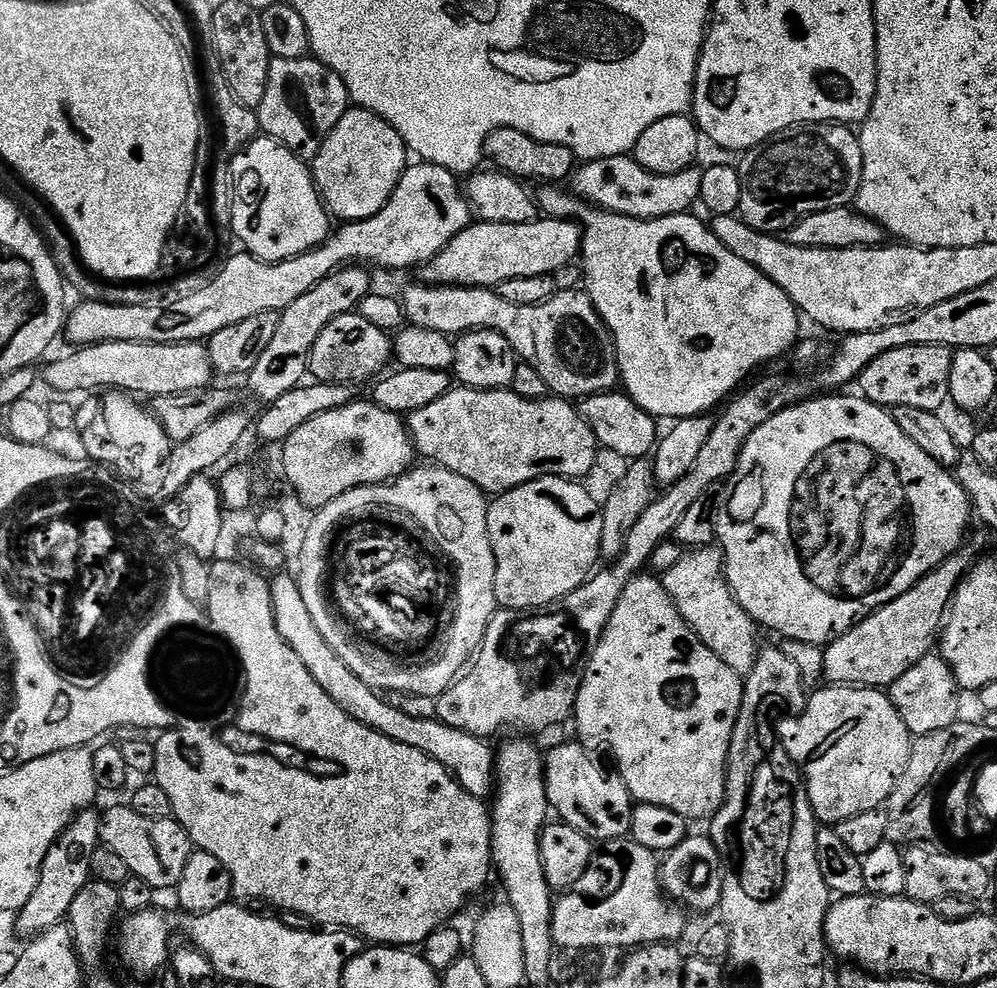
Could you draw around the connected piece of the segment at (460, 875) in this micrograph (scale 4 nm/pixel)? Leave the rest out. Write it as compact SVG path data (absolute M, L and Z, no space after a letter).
M216 558L216 559L213 559L213 560L212 560L212 561L211 561L211 564L210 564L210 570L209 570L209 576L210 576L210 586L209 586L209 596L208 596L208 600L207 600L207 603L206 603L206 611L207 611L207 613L208 613L208 620L209 620L209 621L210 621L210 622L214 622L214 623L215 623L215 627L214 627L214 629L216 629L216 630L217 630L217 631L223 631L223 632L227 632L227 633L228 633L228 636L231 636L231 637L232 637L232 640L235 640L235 643L236 643L236 646L237 646L237 648L238 648L238 649L240 649L240 652L244 652L244 664L248 664L248 704L244 704L244 712L248 712L248 716L256 716L256 724L252 724L252 720L248 720L248 724L244 724L244 728L248 728L248 729L249 729L249 728L253 728L253 729L255 729L255 728L264 728L264 732L268 732L268 744L260 744L260 740L252 740L252 744L248 744L248 752L252 752L252 756L248 756L248 752L240 752L240 748L236 748L236 752L232 752L232 748L224 748L224 744L222 744L222 743L220 743L220 740L216 740L216 736L212 736L212 733L213 733L213 732L214 732L214 731L215 731L215 729L216 729L216 728L215 728L215 727L213 727L213 725L212 725L212 724L211 724L211 723L208 723L208 722L201 722L201 721L199 721L199 720L190 720L190 721L187 721L187 722L181 722L181 723L179 723L179 724L177 724L177 725L176 725L176 727L174 727L174 728L170 728L170 729L167 729L167 730L164 730L164 731L161 731L161 732L160 732L160 733L159 733L159 735L157 735L157 736L160 736L160 737L158 737L158 738L157 738L157 737L155 737L155 740L154 740L154 743L155 743L155 746L156 746L156 770L155 770L155 773L154 773L154 782L155 782L155 783L156 783L156 784L157 784L157 785L158 785L158 786L162 786L162 790L166 790L166 798L170 798L170 806L171 806L171 807L172 807L172 816L173 816L173 817L174 817L174 819L176 819L176 820L177 820L177 821L178 821L178 823L179 823L179 824L181 824L181 825L182 825L182 827L183 827L183 828L184 828L184 829L185 829L185 830L186 830L186 834L187 834L187 835L188 835L188 837L189 837L189 838L191 838L191 839L192 839L192 842L193 842L193 845L195 845L195 847L196 847L196 848L197 848L197 849L199 849L199 851L202 851L202 852L209 852L209 853L210 853L210 854L214 854L214 858L218 858L218 862L222 862L222 866L226 866L226 870L227 870L227 871L228 871L228 873L229 873L229 874L230 874L230 878L231 878L231 879L232 879L232 891L233 891L233 893L235 893L235 895L236 895L236 896L237 896L237 897L239 897L239 896L249 896L249 898L250 898L250 899L252 899L252 900L265 900L265 902L266 902L266 903L268 903L268 904L273 904L273 906L274 906L274 907L276 907L276 908L285 908L285 910L286 910L286 911L288 911L288 912L301 912L301 914L302 914L302 915L304 915L304 916L309 916L309 918L310 918L310 919L312 919L312 920L317 920L317 922L318 922L318 923L320 923L320 924L317 924L317 925L320 925L320 926L331 926L331 927L332 927L332 928L333 928L333 929L336 929L336 930L347 930L347 931L348 931L348 932L349 932L349 933L352 933L352 934L355 934L355 935L357 935L357 936L359 936L359 937L361 937L361 938L363 938L363 939L364 939L364 940L365 940L365 941L368 941L368 940L372 940L372 941L368 941L368 942L371 942L371 943L372 943L372 944L373 944L373 945L376 945L376 946L420 946L420 945L423 945L423 943L424 943L424 941L425 941L425 940L427 940L427 938L428 938L428 936L429 936L429 934L430 934L430 933L432 933L432 932L435 932L435 931L436 931L436 929L437 929L437 928L442 928L442 927L445 927L445 925L447 925L447 924L448 924L448 923L449 923L449 921L451 921L451 920L448 920L448 919L450 919L450 918L451 918L451 916L452 916L452 915L454 915L454 914L455 914L455 912L456 912L456 911L458 911L458 910L459 910L459 908L460 908L460 907L462 907L462 906L463 906L463 904L464 904L464 903L466 903L466 902L467 902L467 900L468 900L468 899L470 899L470 898L471 898L471 896L472 896L472 895L474 895L474 894L475 894L475 892L476 892L476 891L478 891L478 890L479 890L479 888L480 888L480 887L482 887L482 886L483 886L483 884L484 884L484 879L486 879L486 878L487 878L487 876L488 876L488 872L489 872L489 876L490 876L490 869L491 869L491 868L492 868L492 867L493 867L493 863L492 863L492 852L491 852L491 841L490 841L490 814L489 814L489 811L488 811L488 810L487 810L487 809L486 809L486 804L484 804L484 803L485 803L485 801L484 801L484 800L483 800L483 799L481 799L481 797L479 797L479 796L472 796L472 795L471 795L471 794L470 794L470 793L469 793L469 792L467 792L467 790L465 790L465 788L464 788L464 787L462 787L462 785L461 785L461 784L460 784L460 783L458 783L458 782L457 782L457 780L455 780L455 779L454 779L454 777L453 777L453 776L452 776L452 774L451 774L451 772L448 772L448 771L447 771L447 770L446 770L446 769L445 769L445 768L443 768L443 767L442 767L442 765L440 765L440 764L439 764L439 763L438 763L438 762L434 762L434 758L430 758L430 757L429 757L429 756L427 756L427 755L426 755L426 754L422 754L422 750L418 750L418 749L417 749L417 748L415 748L415 747L414 747L414 746L406 746L406 745L405 745L405 744L403 744L403 743L402 743L402 742L394 742L394 738L386 738L386 734L382 734L382 733L381 733L381 732L375 732L375 731L374 731L374 730L370 730L370 729L369 729L369 728L367 728L367 727L366 727L366 726L362 726L362 722L358 722L358 721L357 721L357 720L355 720L355 719L354 719L354 718L350 718L350 714L346 714L346 710L342 710L342 709L341 709L341 708L340 708L340 707L339 707L339 706L338 706L338 705L336 705L336 703L335 703L335 702L334 702L334 698L330 698L330 694L326 694L326 690L322 690L322 686L318 686L318 682L314 682L314 678L310 678L310 670L306 670L306 666L302 666L302 661L300 661L300 660L299 660L299 658L298 658L298 654L294 654L294 650L290 650L290 646L286 646L286 642L285 642L285 641L284 641L284 639L283 639L283 638L282 638L282 634L278 634L278 630L277 630L277 629L276 629L276 619L275 619L275 618L274 618L274 610L273 610L273 609L272 609L272 585L271 585L271 583L269 583L269 581L268 581L268 580L267 580L267 579L265 579L265 577L264 577L264 576L263 576L263 575L261 575L261 573L260 573L260 572L259 572L259 571L257 571L257 569L256 569L256 568L255 568L255 567L252 567L252 566L249 566L249 565L248 565L248 564L247 564L247 563L245 563L245 564L246 564L246 565L244 565L244 564L239 564L239 562L238 562L238 561L236 561L236 560L220 560L220 559L221 559L221 558Z

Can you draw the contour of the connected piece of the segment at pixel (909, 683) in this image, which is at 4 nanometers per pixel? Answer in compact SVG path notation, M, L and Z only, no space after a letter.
M939 654L921 656L890 684L892 705L898 710L902 722L906 722L913 737L942 730L957 719L956 692L958 693L958 685L952 668Z

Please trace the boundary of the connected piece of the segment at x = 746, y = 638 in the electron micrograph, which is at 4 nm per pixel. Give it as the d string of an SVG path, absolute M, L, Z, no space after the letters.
M697 547L687 554L681 555L680 561L669 572L663 573L662 583L670 594L674 606L682 614L682 618L692 629L694 634L726 666L734 671L746 674L758 659L758 647L756 648L756 631L758 626L742 610L742 606L736 601L736 595L729 588L724 575L722 556L715 547Z

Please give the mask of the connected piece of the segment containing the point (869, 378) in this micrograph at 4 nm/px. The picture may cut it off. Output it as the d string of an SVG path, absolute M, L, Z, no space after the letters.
M910 344L901 348L886 350L881 356L875 356L858 377L859 391L864 399L881 406L892 406L897 402L901 404L916 404L928 412L936 412L943 406L944 400L949 399L948 387L950 386L950 366L952 365L953 349L945 344Z

